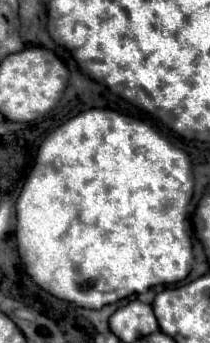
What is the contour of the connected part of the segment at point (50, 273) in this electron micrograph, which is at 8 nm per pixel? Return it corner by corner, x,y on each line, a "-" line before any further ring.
93,108
87,112
77,114
75,118
61,124
53,130
43,144
39,146
35,166
17,198
17,250
25,264
27,274
49,294
57,296
59,300
71,302
75,306
99,310
107,304
123,300
131,294
147,292
159,284
177,284
187,278
193,266
192,238
189,225
189,203
193,196
193,172
189,156
173,146
163,134
159,133
150,123
115,110
101,110

